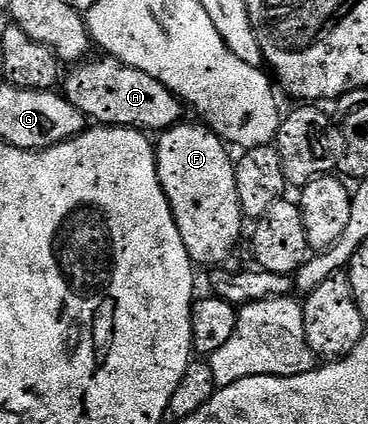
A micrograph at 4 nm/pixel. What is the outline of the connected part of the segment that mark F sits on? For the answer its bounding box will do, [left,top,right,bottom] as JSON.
[156,124,244,267]

